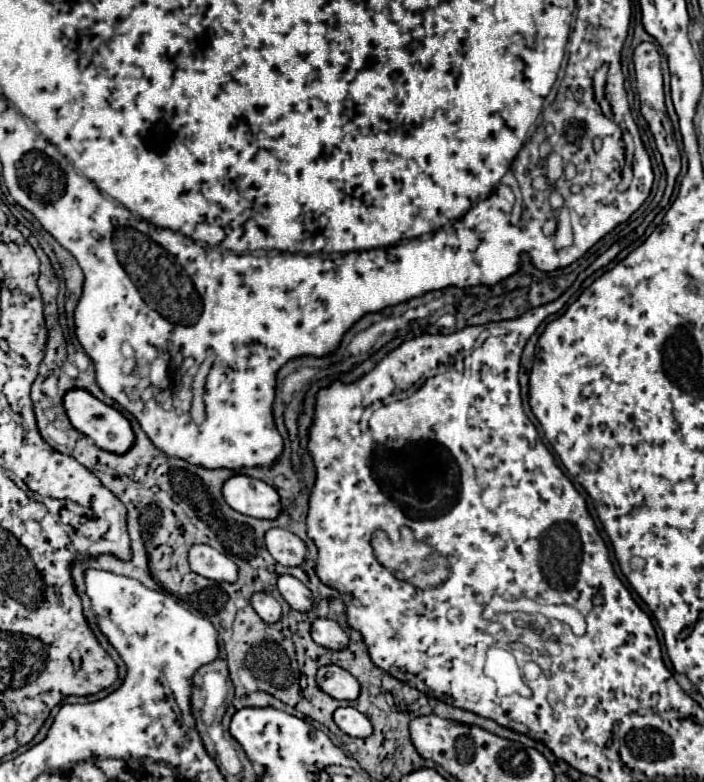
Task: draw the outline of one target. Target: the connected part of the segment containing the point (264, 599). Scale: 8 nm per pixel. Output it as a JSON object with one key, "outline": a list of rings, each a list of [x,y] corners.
{"outline":[[[254,593],[252,599],[252,609],[266,621],[266,623],[274,623],[278,621],[278,617],[282,615],[282,609],[280,609],[280,603],[268,595],[268,593]]]}

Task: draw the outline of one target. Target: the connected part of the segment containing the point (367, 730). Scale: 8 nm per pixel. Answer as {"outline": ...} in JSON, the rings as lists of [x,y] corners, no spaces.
{"outline":[[[340,707],[334,711],[336,725],[350,737],[368,737],[372,733],[372,725],[366,715],[356,711],[354,707]]]}

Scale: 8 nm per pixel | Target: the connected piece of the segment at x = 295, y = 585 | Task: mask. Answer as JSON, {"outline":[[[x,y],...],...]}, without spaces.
{"outline":[[[280,575],[278,577],[278,591],[284,597],[284,601],[296,611],[304,613],[304,611],[308,611],[312,607],[310,589],[292,575]]]}

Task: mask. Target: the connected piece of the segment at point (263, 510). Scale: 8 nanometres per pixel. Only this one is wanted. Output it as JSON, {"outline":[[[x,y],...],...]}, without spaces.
{"outline":[[[232,475],[222,485],[222,495],[234,511],[250,517],[274,519],[280,513],[280,497],[276,489],[248,475]]]}

